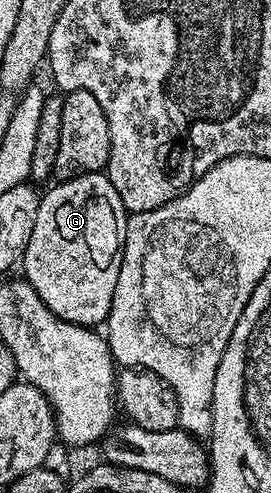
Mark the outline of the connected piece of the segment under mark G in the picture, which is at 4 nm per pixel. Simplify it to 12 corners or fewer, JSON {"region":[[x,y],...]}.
{"region":[[102,172],[41,193],[20,268],[73,324],[109,316],[128,213]]}

